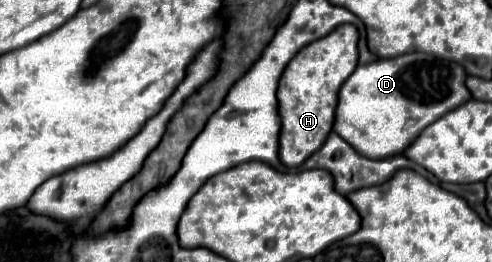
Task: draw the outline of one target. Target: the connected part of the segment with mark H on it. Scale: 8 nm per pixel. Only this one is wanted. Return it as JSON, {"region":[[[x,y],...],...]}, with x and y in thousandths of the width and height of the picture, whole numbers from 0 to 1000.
{"region":[[[717,92],[685,99],[665,137],[616,176],[579,252],[563,344],[571,443],[567,611],[579,634],[612,634],[636,580],[644,580],[644,565],[657,557],[673,504],[689,336],[726,252],[726,145],[730,130]]]}

